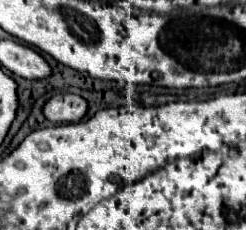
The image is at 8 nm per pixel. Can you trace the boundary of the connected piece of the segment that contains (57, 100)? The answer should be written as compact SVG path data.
M56 94L44 104L42 114L46 116L46 120L50 120L54 124L64 124L64 122L82 120L86 110L88 110L88 104L86 104L86 100L82 96Z

